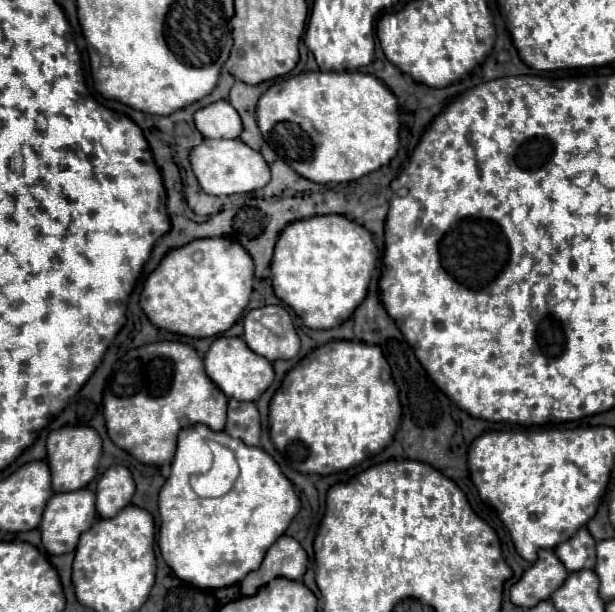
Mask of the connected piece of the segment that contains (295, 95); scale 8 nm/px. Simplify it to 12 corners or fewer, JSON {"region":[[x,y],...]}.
{"region":[[359,71],[271,85],[257,123],[315,183],[401,147],[395,95]]}

